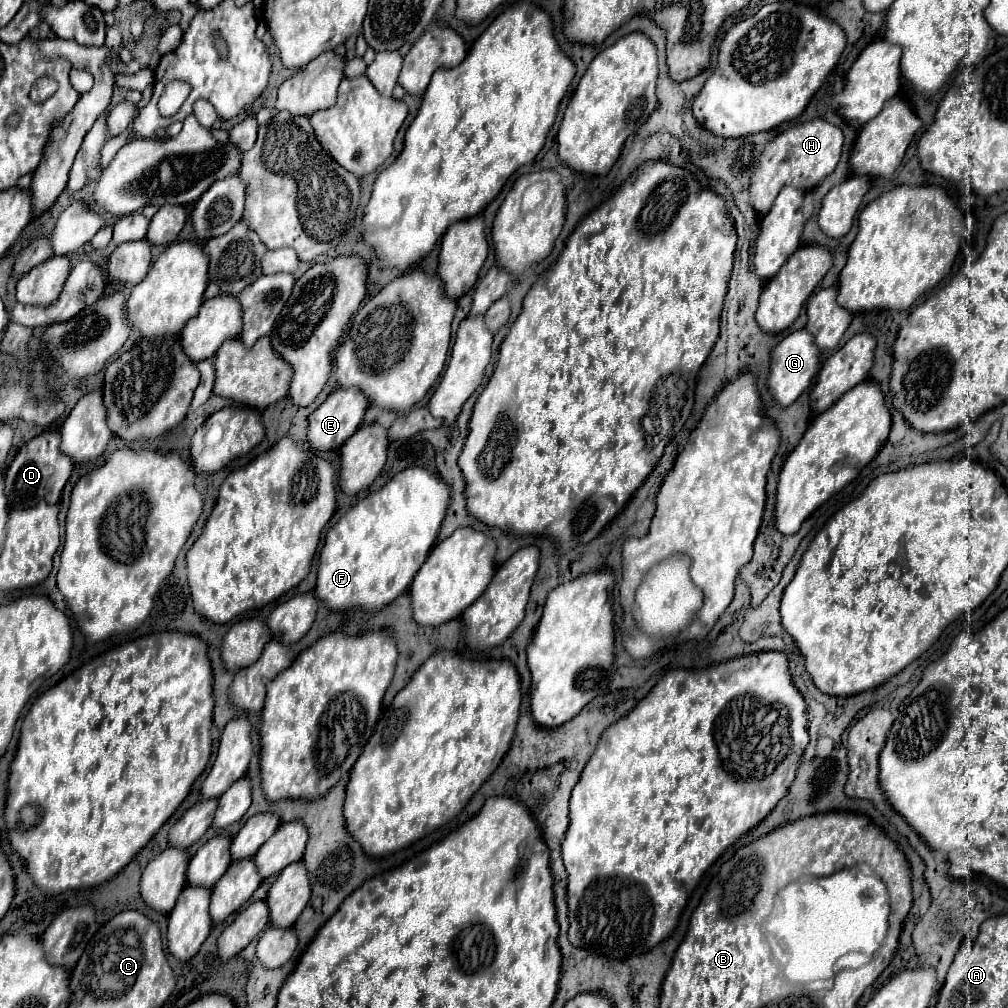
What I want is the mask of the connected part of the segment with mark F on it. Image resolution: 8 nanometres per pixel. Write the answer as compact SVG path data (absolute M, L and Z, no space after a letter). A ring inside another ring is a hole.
M423 467L399 471L379 491L363 497L325 535L315 595L331 611L379 611L405 593L437 541L449 505L449 487Z

